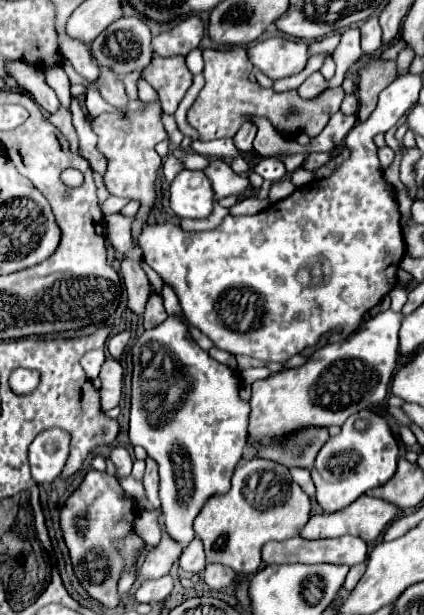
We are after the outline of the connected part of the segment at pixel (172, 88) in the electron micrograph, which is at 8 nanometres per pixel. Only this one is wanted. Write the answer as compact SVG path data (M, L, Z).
M153 56L153 62L141 72L143 78L159 92L161 106L167 114L173 114L193 82L183 56L161 58Z

